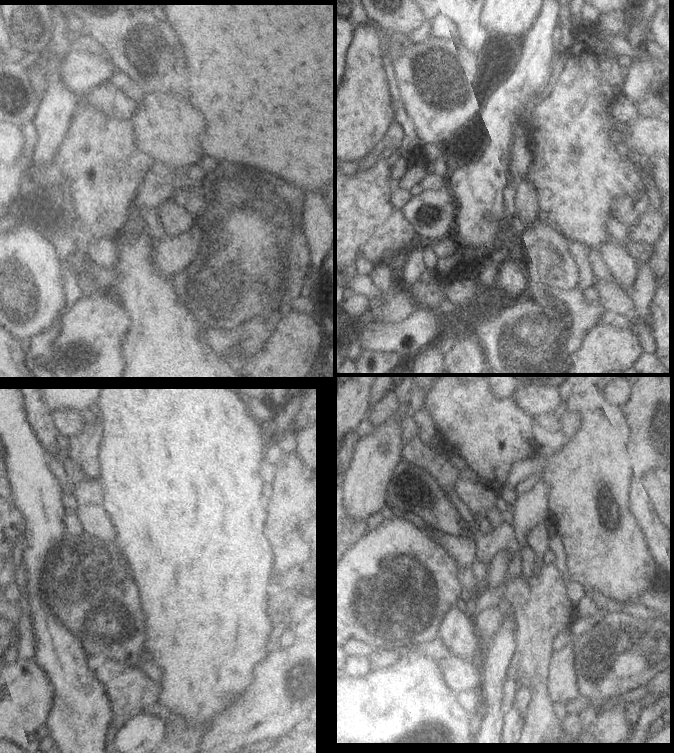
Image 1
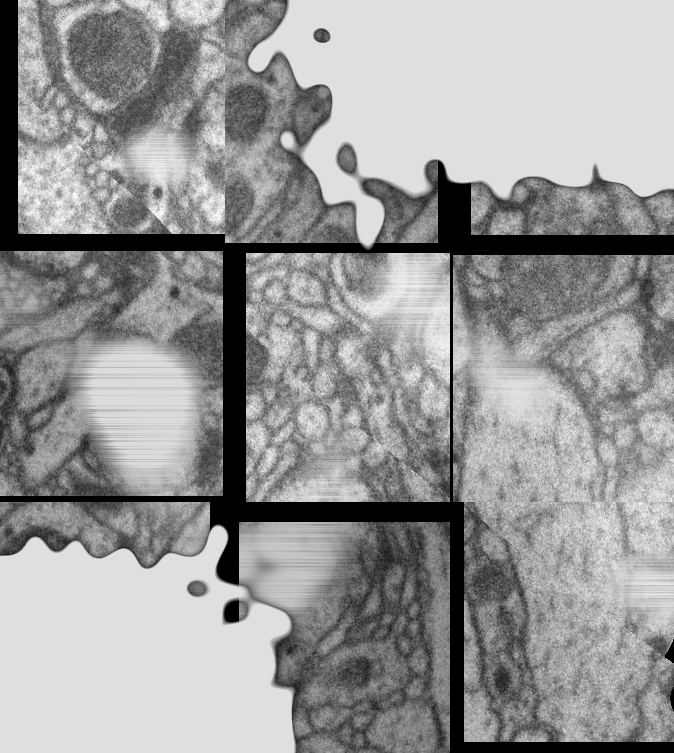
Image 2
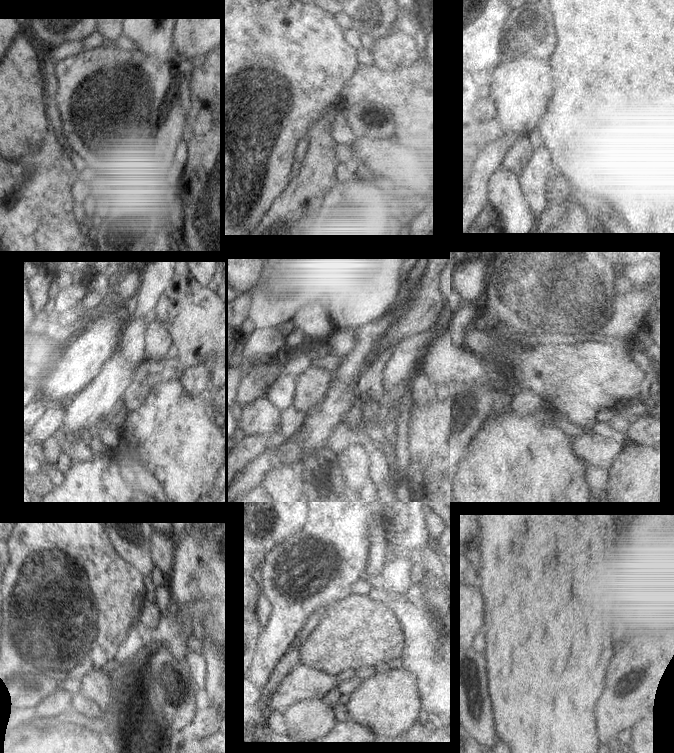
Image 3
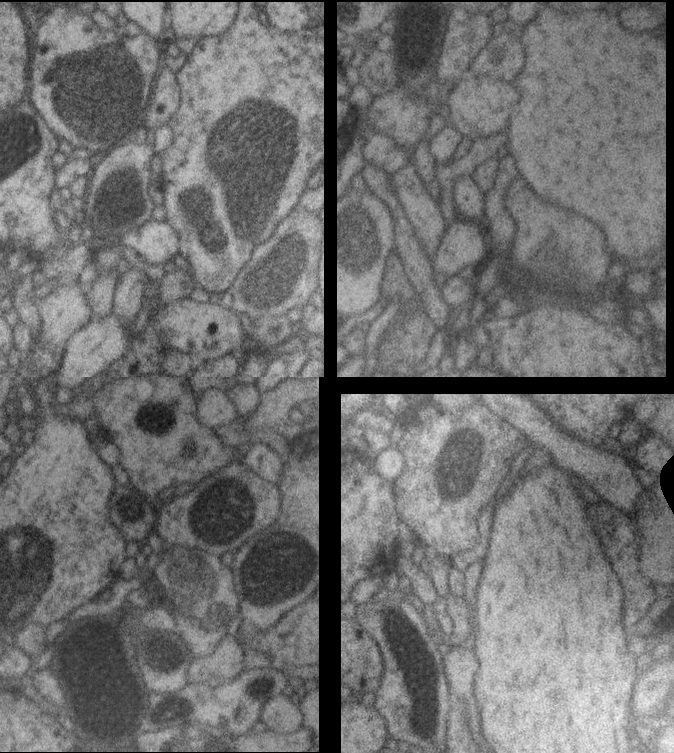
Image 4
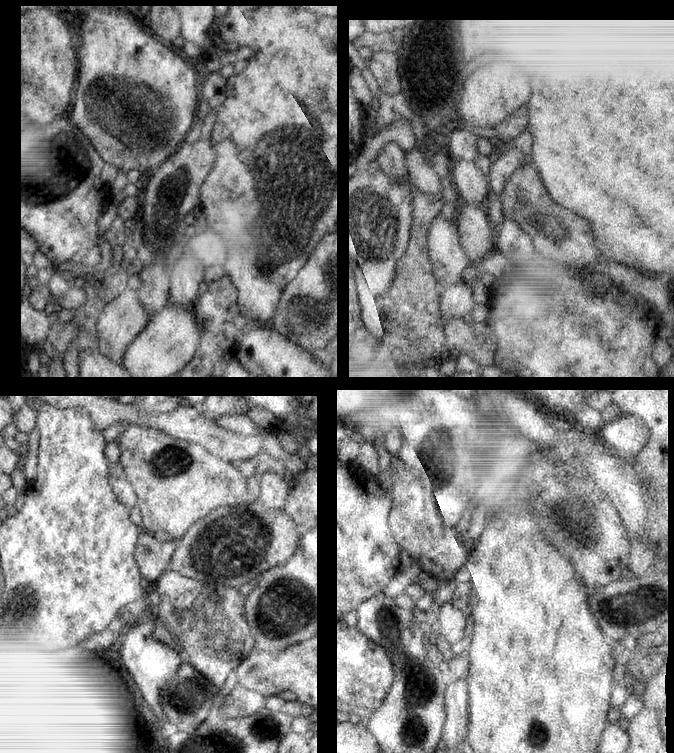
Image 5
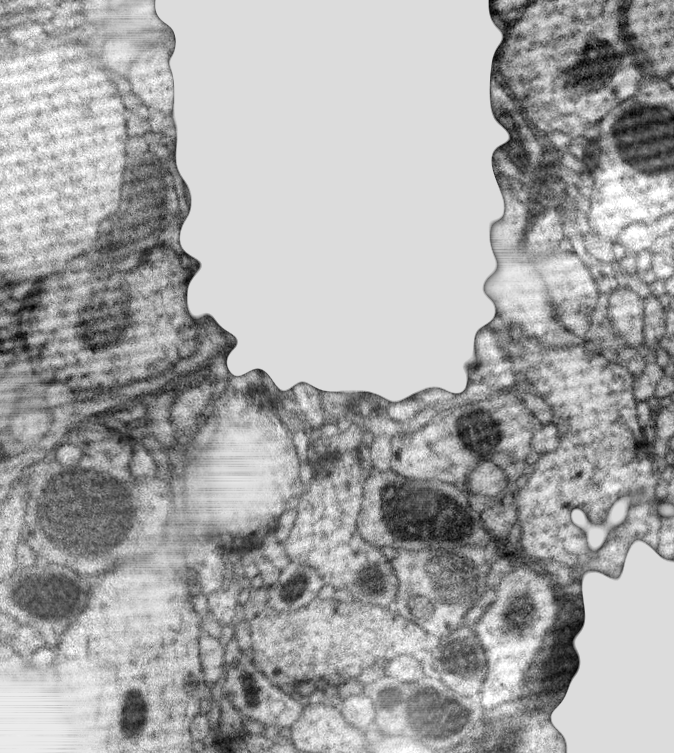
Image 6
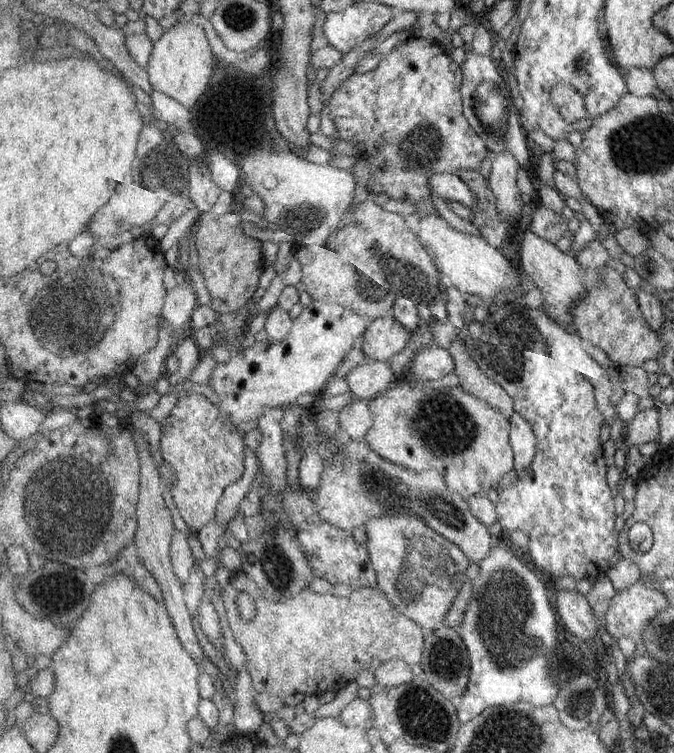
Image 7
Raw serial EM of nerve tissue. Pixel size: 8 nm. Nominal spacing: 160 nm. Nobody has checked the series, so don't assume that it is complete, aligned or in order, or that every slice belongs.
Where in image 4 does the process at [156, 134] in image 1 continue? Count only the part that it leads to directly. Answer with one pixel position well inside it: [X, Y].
[479, 107]

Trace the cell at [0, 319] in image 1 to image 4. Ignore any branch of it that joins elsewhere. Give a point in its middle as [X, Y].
[361, 230]

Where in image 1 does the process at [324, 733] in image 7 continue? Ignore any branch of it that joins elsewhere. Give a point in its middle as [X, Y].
[21, 692]

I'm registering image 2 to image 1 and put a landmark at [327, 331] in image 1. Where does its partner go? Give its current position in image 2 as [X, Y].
[656, 330]

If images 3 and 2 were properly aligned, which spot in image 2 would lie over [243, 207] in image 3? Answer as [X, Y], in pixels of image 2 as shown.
[234, 209]

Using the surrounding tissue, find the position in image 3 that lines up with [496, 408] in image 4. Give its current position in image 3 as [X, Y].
[475, 391]

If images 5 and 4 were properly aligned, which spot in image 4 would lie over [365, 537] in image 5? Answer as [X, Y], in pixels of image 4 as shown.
[366, 524]

